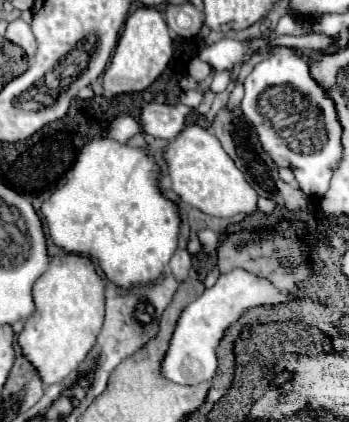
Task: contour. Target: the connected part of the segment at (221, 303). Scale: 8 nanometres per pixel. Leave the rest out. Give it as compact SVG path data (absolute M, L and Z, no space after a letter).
M233 270L225 276L219 276L213 288L205 290L197 300L185 306L181 312L177 326L173 330L173 336L169 340L169 348L161 360L159 372L169 382L175 384L203 384L211 382L217 370L217 356L215 350L219 346L219 340L229 324L233 324L247 308L259 306L259 304L279 304L287 302L289 294L279 292L275 286L271 286L267 280L253 278L253 274L245 270Z

